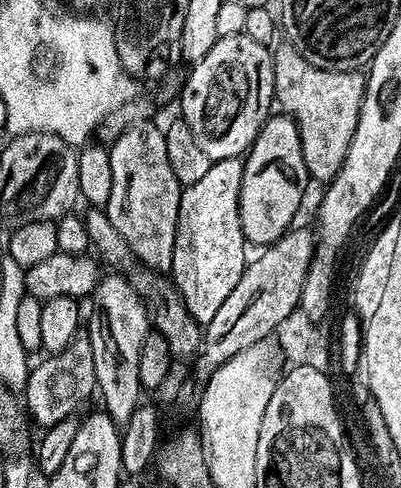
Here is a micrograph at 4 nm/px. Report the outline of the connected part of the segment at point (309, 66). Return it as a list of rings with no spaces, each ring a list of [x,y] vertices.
[[[280,44],[275,46],[272,55],[275,104],[281,105],[284,108],[281,110],[296,122],[309,178],[313,182],[330,183],[338,175],[350,141],[354,139],[354,129],[358,127],[365,74],[360,71],[331,73],[322,67],[314,67],[314,63],[306,63],[292,45]]]

